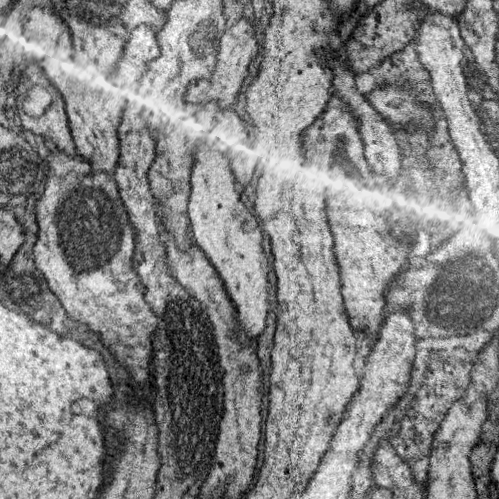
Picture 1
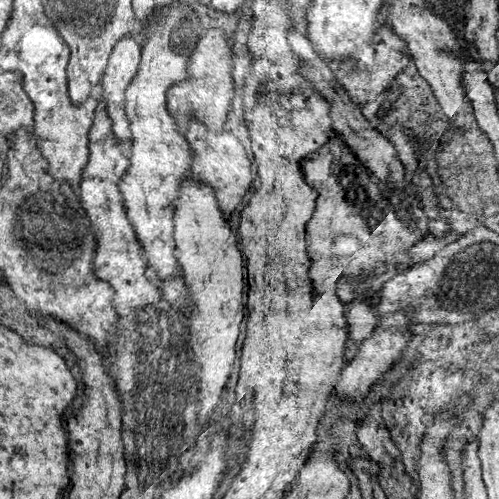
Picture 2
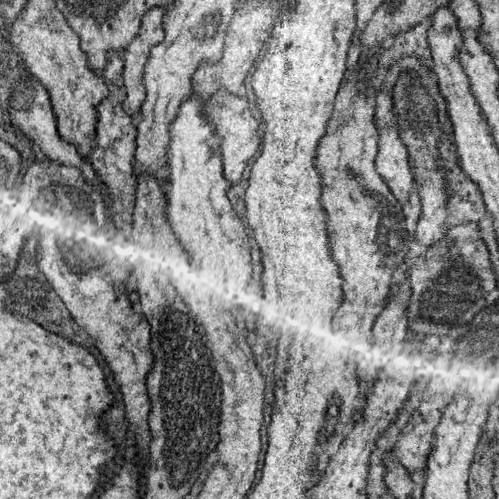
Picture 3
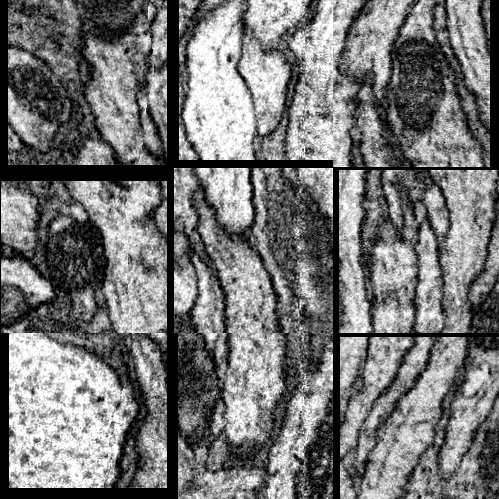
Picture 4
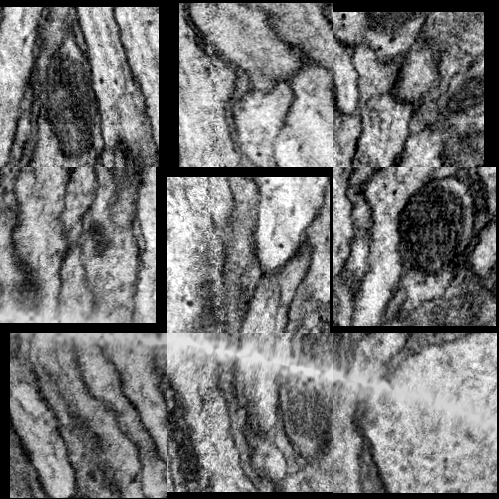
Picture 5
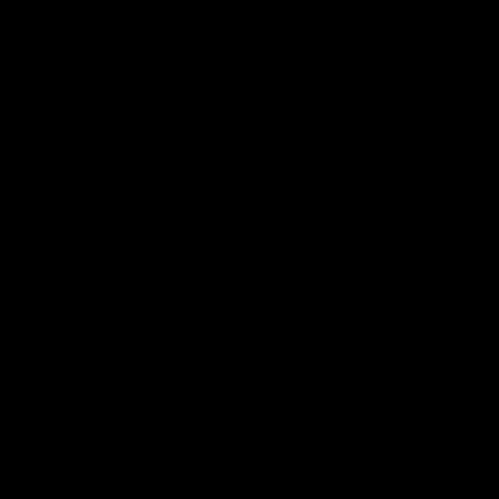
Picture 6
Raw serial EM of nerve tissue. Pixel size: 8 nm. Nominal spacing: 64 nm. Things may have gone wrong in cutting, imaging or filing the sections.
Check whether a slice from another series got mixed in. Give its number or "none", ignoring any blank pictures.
none

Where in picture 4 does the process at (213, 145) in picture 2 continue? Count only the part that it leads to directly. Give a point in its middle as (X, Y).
(266, 70)

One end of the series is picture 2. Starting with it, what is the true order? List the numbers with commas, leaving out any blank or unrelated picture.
2, 1, 3, 5, 4

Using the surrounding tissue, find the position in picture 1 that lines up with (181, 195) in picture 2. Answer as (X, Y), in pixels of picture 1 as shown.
(197, 186)

